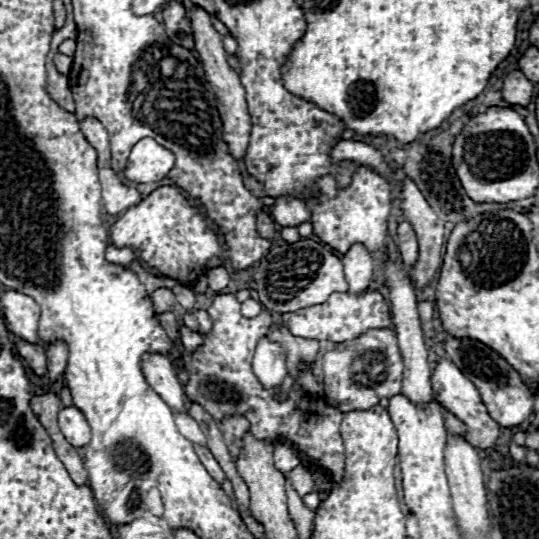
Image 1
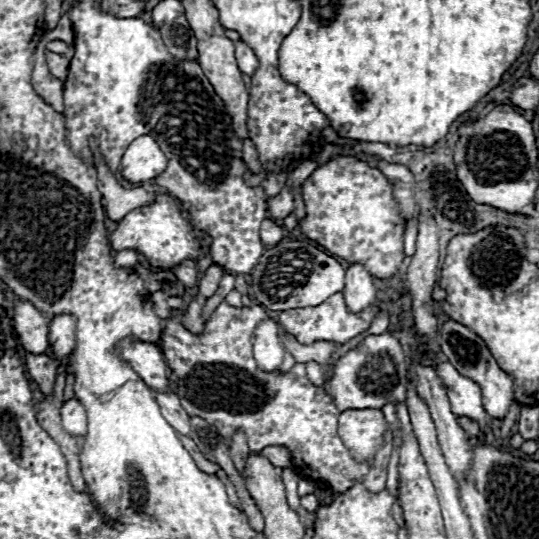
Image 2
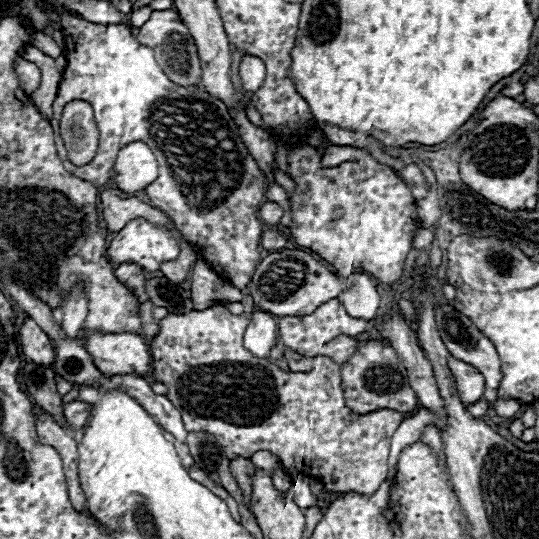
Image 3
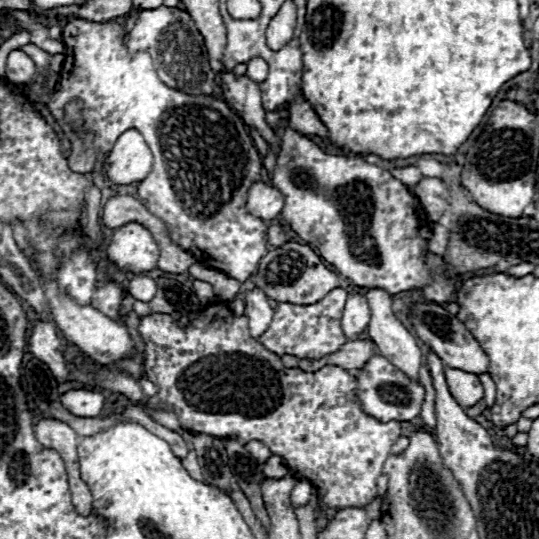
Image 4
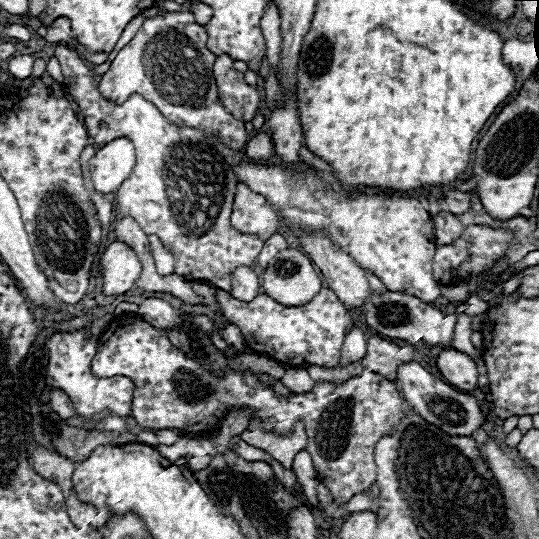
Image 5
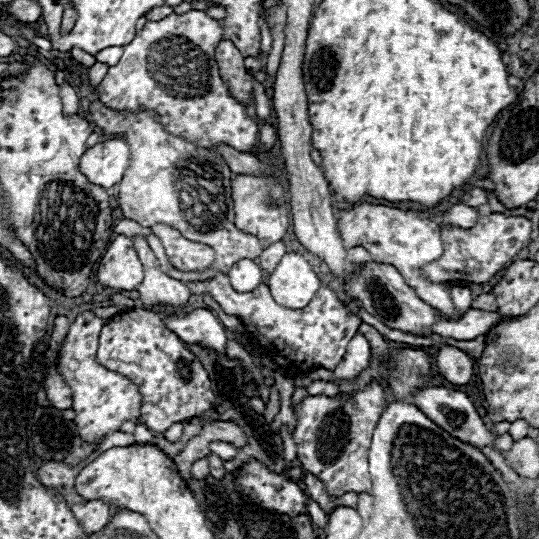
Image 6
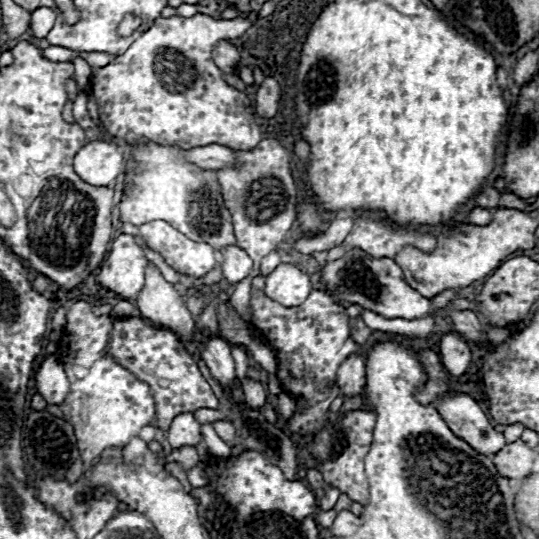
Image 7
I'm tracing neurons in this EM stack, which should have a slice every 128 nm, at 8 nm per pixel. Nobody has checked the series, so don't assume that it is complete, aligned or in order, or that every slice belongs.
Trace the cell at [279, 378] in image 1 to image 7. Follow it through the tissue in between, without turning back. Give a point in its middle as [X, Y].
[237, 264]

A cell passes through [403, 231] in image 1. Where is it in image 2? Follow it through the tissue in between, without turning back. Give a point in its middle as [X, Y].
[410, 234]

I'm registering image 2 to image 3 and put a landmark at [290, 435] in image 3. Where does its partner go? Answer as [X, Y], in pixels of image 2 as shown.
[292, 428]

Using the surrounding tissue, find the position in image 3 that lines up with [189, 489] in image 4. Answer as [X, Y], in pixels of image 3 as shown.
[187, 496]

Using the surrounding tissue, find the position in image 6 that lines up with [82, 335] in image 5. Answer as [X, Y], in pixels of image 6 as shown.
[87, 332]

